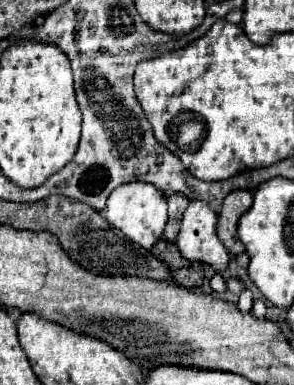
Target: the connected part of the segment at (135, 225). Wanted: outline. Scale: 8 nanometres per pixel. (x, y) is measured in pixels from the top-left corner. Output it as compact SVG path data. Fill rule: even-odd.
M131 182L111 192L103 216L109 224L119 228L131 242L149 250L155 242L163 238L163 230L167 224L167 202L165 196L159 190L155 190L155 186L147 186L145 182Z

